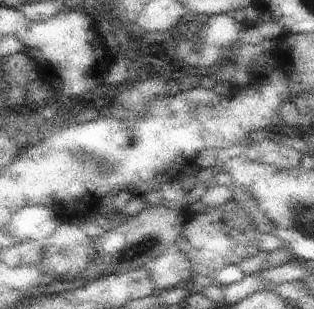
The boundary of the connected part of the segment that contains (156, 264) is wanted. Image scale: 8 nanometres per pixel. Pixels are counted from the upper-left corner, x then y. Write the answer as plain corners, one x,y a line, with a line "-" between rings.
177,243
163,254
157,255
146,266
158,293
164,293
177,286
189,286
192,280
192,266
180,251

